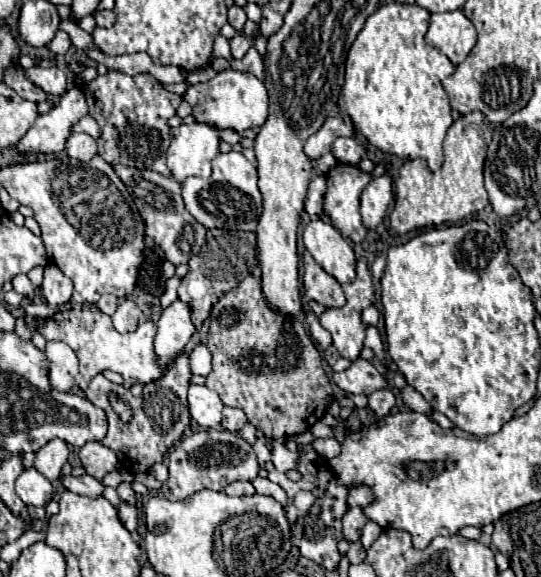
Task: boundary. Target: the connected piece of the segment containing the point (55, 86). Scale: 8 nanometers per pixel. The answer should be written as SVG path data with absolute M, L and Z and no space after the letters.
M33 66L29 70L25 70L27 80L31 80L35 86L43 88L47 94L51 96L61 96L65 94L65 84L67 78L65 74L55 66L55 68L41 68L41 66Z

